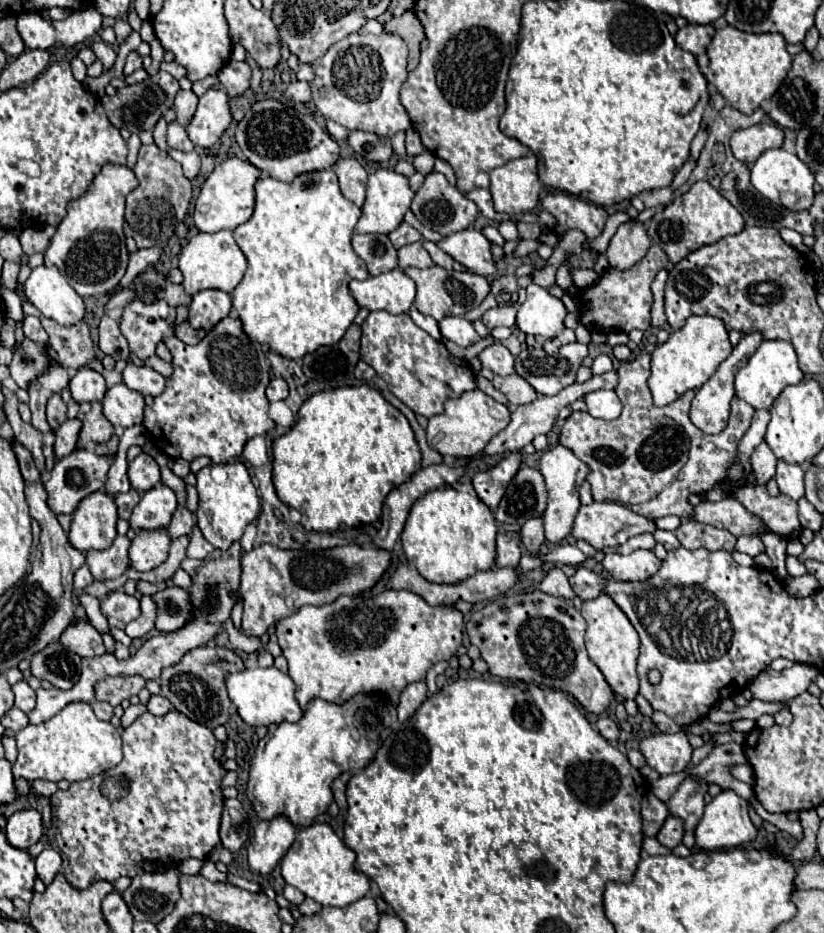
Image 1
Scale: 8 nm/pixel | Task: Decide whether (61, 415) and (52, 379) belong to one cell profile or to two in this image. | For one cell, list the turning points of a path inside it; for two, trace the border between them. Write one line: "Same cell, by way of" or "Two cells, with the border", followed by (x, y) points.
Two cells, with the border (52, 431), (51, 426), (49, 426), (49, 423), (47, 422), (46, 407), (49, 398), (51, 398), (51, 396), (54, 396), (56, 393), (60, 393)

